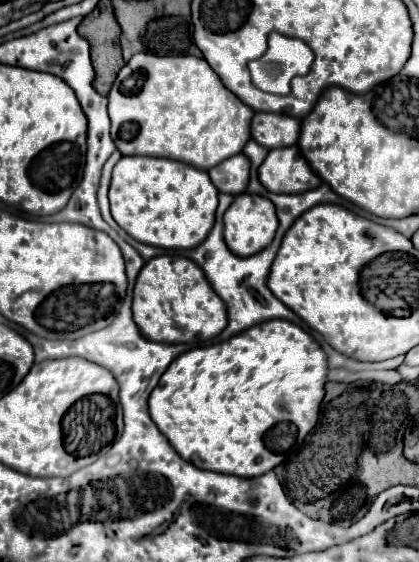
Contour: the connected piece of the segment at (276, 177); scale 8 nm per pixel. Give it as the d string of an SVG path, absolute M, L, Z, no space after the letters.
M297 146L269 150L265 162L259 168L259 180L269 192L307 192L307 188L317 188L321 184L319 176L311 170Z

